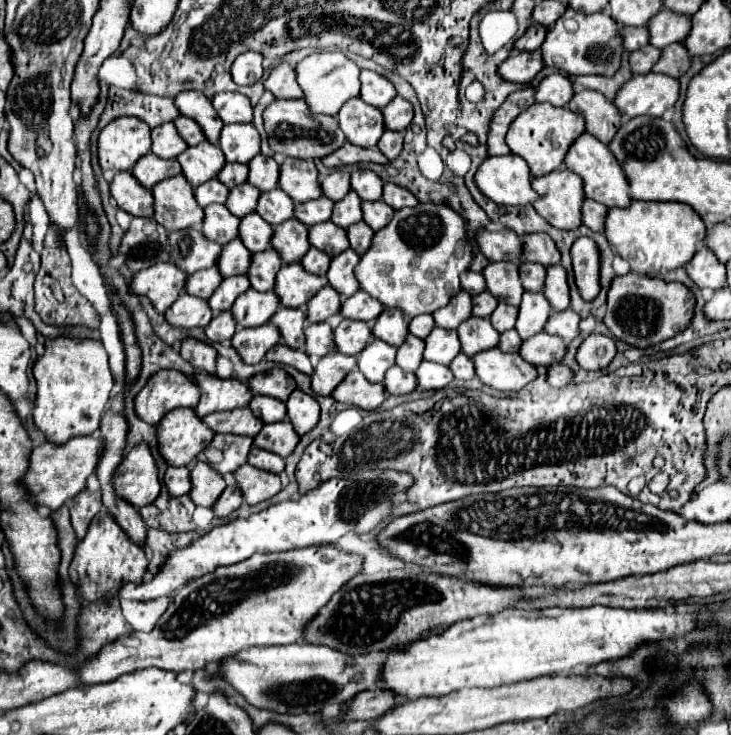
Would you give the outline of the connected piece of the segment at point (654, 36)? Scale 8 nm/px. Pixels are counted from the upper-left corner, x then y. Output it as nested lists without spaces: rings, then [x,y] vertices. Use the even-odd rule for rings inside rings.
[[[660,10],[650,22],[650,44],[656,48],[666,48],[674,42],[682,42],[692,26],[692,18],[686,18],[686,14],[674,14],[670,10]]]

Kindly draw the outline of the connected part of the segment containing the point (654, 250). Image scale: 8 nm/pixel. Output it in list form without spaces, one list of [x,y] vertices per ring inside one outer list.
[[[632,202],[628,208],[610,208],[606,236],[618,248],[618,254],[628,260],[632,272],[654,274],[686,266],[702,244],[702,238],[706,238],[706,224],[682,202]]]

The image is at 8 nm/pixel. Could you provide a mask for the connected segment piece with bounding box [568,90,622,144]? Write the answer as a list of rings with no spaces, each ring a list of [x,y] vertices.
[[[582,90],[574,94],[568,108],[582,114],[586,120],[586,132],[594,134],[604,144],[614,138],[618,126],[622,124],[622,114],[618,114],[614,102],[596,90]]]

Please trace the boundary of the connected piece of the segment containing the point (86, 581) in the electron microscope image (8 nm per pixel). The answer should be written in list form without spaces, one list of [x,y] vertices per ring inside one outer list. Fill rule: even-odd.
[[[102,512],[98,514],[98,518],[94,518],[94,522],[90,522],[86,538],[78,542],[70,568],[78,572],[80,596],[88,602],[94,602],[100,598],[116,596],[118,590],[128,582],[140,584],[148,568],[148,558],[144,546],[130,542],[130,538],[126,538],[126,532],[118,526],[118,522],[114,522],[114,518]]]

